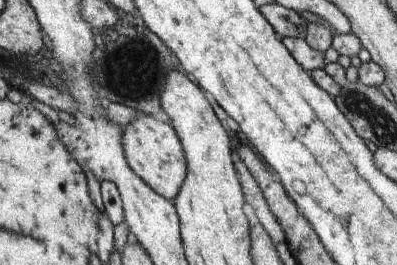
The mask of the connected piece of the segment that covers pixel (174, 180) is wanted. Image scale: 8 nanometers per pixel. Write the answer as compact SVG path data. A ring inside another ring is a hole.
M139 113L122 127L122 147L129 168L157 194L173 202L184 183L187 165L181 141L169 121L163 116Z

